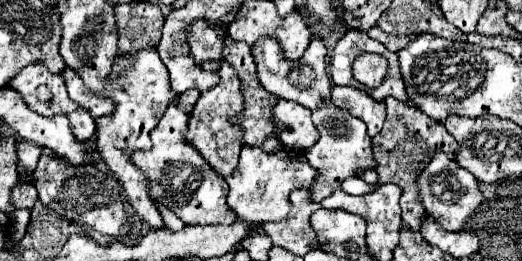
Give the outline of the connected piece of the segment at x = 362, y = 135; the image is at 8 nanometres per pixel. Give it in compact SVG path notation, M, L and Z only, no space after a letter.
M268 37L266 41L258 41L258 45L254 45L252 55L258 67L260 83L266 91L274 93L280 99L300 103L312 111L312 121L320 131L318 143L306 151L308 163L320 171L318 181L314 181L312 185L311 198L314 202L321 202L336 189L340 189L346 177L356 177L358 173L376 167L372 155L372 139L366 133L366 123L350 115L346 109L332 105L330 101L330 79L326 75L326 65L324 65L326 47L322 39L314 37L306 53L300 57L300 61L286 61L282 57L282 49L278 49L278 41Z

